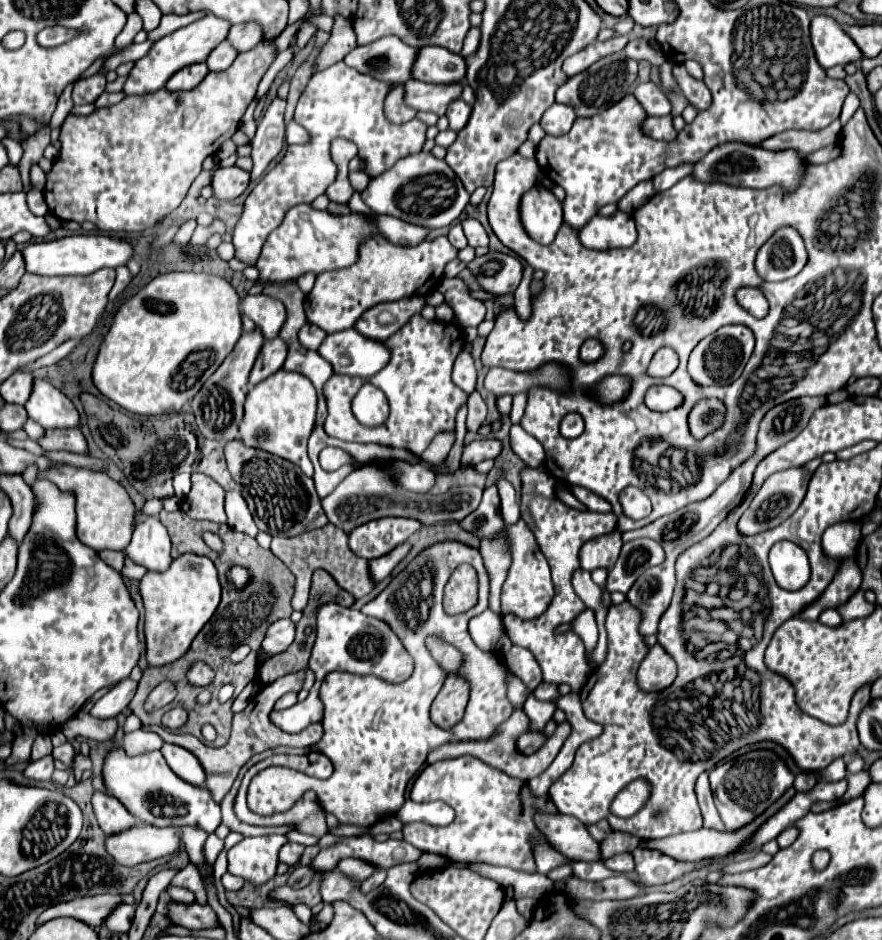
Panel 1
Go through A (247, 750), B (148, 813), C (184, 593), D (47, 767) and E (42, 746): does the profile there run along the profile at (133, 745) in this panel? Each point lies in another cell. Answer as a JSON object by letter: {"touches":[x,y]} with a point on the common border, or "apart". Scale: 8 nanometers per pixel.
{"A":{"touches":[156,732]},"B":{"touches":[137,755]},"C":"apart","D":"apart","E":"apart"}

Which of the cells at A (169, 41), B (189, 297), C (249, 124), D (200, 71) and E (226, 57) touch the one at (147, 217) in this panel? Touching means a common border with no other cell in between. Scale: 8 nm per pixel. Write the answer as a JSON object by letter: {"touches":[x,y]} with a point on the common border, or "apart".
{"A":{"touches":[145,96]},"B":"apart","C":{"touches":[244,111]},"D":{"touches":[187,90]},"E":{"touches":[227,68]}}

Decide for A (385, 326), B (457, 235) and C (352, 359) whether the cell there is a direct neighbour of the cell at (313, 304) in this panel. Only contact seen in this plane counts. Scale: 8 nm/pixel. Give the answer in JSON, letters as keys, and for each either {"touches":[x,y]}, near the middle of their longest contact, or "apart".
{"A":{"touches":[385,302]},"B":{"touches":[451,244]},"C":{"touches":[340,330]}}

